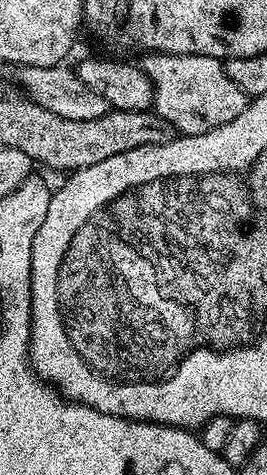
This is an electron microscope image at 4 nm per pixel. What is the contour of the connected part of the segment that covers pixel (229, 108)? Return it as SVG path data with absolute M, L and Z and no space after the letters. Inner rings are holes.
M147 55L140 67L148 74L154 87L153 111L164 118L183 136L204 134L213 128L232 122L244 114L248 97L226 73L223 61L211 56Z

